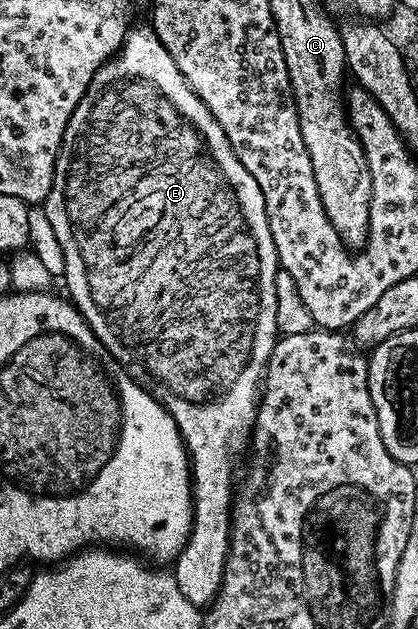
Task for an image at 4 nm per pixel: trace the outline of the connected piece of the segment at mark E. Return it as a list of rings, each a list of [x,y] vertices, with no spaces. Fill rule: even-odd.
[[[145,26],[145,28],[134,27],[125,35],[125,43],[120,52],[113,57],[112,60],[107,61],[106,64],[101,65],[100,70],[96,72],[91,78],[89,88],[83,94],[83,98],[79,102],[79,106],[75,106],[75,110],[71,114],[71,118],[67,122],[67,130],[61,139],[61,149],[57,152],[57,161],[55,162],[55,174],[53,175],[53,189],[47,194],[47,198],[43,202],[47,220],[51,222],[51,226],[55,229],[55,236],[59,238],[59,246],[63,246],[63,258],[65,259],[65,275],[63,283],[69,287],[67,293],[68,299],[81,312],[81,317],[89,323],[89,328],[99,338],[99,342],[116,358],[142,385],[152,385],[151,391],[160,400],[161,405],[168,410],[171,418],[177,423],[177,429],[181,431],[181,437],[185,443],[185,450],[189,453],[189,463],[191,465],[191,480],[193,486],[193,528],[189,532],[189,541],[185,543],[185,549],[177,555],[175,563],[172,565],[171,571],[177,580],[179,590],[183,590],[183,598],[187,598],[187,602],[196,604],[198,606],[208,606],[212,604],[213,599],[217,596],[217,591],[221,585],[223,578],[223,570],[225,569],[225,559],[229,553],[229,525],[231,523],[231,505],[235,495],[235,476],[233,480],[233,463],[237,460],[237,455],[241,451],[246,451],[247,445],[251,440],[251,433],[253,430],[253,420],[257,417],[257,401],[261,391],[262,383],[265,379],[265,367],[269,365],[271,358],[271,350],[277,345],[279,339],[279,331],[276,320],[276,274],[279,269],[277,263],[277,251],[275,250],[275,242],[271,238],[271,226],[267,222],[267,210],[265,209],[265,199],[263,198],[263,190],[259,190],[259,182],[255,182],[255,178],[251,178],[251,174],[247,174],[247,170],[243,166],[243,162],[239,162],[239,158],[235,154],[235,150],[231,146],[231,142],[227,138],[227,134],[223,134],[223,130],[219,126],[219,122],[215,120],[211,114],[211,110],[199,98],[199,94],[195,92],[187,82],[187,78],[183,76],[179,70],[179,66],[175,64],[175,58],[171,58],[171,54],[166,50],[161,39],[153,32],[152,27]]]

